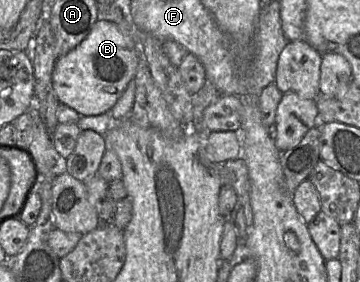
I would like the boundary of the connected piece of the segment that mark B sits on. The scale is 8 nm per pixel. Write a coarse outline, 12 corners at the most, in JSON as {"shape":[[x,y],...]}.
{"shape":[[97,20],[56,60],[58,101],[109,113],[134,80],[139,42]]}

